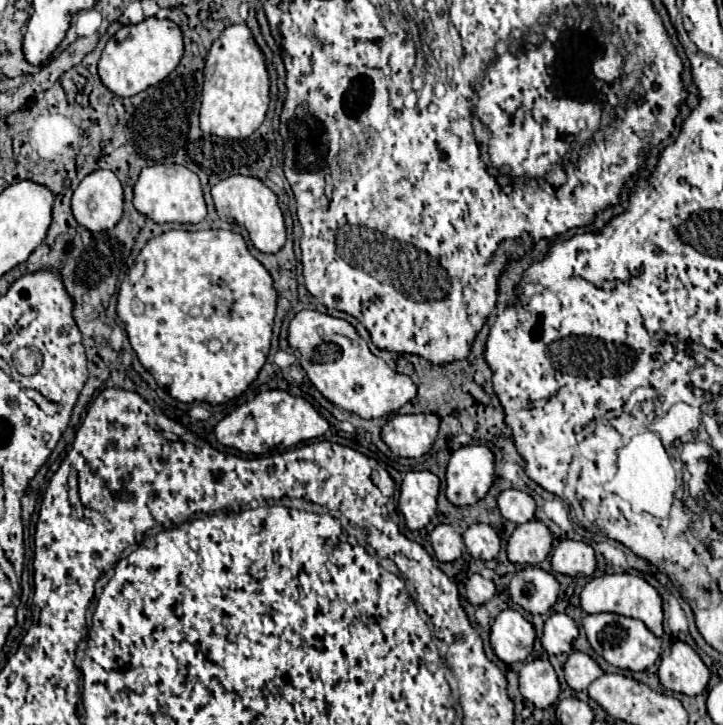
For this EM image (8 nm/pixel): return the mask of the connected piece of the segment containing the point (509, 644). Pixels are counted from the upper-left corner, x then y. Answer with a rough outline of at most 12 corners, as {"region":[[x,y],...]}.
{"region":[[501,611],[491,649],[507,665],[533,651],[535,629],[519,611]]}

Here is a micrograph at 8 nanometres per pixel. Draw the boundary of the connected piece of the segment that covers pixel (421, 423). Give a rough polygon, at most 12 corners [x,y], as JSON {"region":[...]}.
{"region":[[395,415],[381,427],[397,457],[425,455],[437,415]]}

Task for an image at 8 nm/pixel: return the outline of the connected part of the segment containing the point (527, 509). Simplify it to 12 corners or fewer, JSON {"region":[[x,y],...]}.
{"region":[[517,489],[497,497],[501,515],[515,525],[531,521],[535,501]]}

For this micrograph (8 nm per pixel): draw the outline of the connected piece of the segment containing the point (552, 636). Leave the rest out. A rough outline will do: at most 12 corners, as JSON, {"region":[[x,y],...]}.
{"region":[[565,613],[545,621],[541,645],[549,655],[573,651],[579,631]]}

